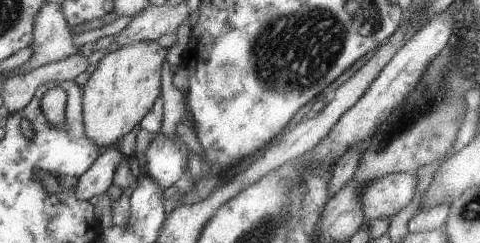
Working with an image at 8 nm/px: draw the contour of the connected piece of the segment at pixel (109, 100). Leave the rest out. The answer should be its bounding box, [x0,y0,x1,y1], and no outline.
[82,40,167,149]

